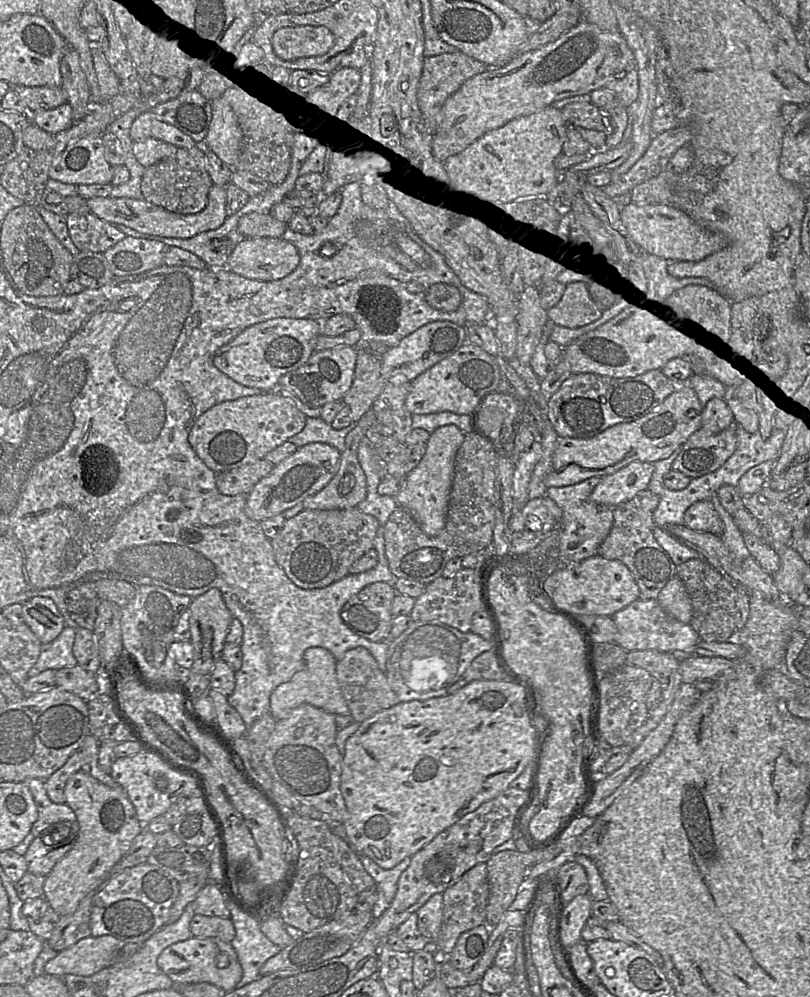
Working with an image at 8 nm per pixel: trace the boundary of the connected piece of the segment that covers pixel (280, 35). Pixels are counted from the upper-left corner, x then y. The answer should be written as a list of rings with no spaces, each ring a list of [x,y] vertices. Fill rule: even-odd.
[[[291,26],[278,29],[272,37],[275,54],[285,60],[322,56],[334,45],[334,35],[324,26]]]

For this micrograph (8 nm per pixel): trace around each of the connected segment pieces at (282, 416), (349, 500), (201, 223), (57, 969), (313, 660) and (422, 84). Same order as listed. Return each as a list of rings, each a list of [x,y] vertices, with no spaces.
[[[279,388],[262,391],[265,392],[215,404],[195,421],[188,436],[190,446],[215,473],[263,458],[305,427],[308,416],[284,397]]]
[[[370,408],[357,422],[357,426],[348,433],[345,440],[345,450],[341,453],[338,471],[331,481],[317,493],[308,496],[301,503],[304,509],[332,510],[357,507],[367,496],[365,473],[358,461],[358,447],[365,437],[366,431],[375,422],[375,413]]]
[[[213,184],[208,193],[206,207],[196,214],[179,214],[143,199],[92,197],[88,199],[91,212],[97,217],[111,223],[123,224],[145,234],[172,238],[191,238],[199,233],[219,228],[227,218],[226,186]]]
[[[111,935],[89,936],[58,952],[44,966],[48,975],[91,976],[111,966],[122,954],[123,942]]]
[[[310,647],[303,654],[304,667],[293,677],[279,685],[270,695],[269,712],[276,721],[285,719],[291,711],[302,704],[311,704],[334,715],[350,715],[336,676],[337,660],[323,647]]]
[[[461,52],[445,53],[424,59],[419,81],[417,99],[426,131],[434,136],[440,124],[440,112],[446,100],[454,94],[468,79],[487,70],[487,66]]]

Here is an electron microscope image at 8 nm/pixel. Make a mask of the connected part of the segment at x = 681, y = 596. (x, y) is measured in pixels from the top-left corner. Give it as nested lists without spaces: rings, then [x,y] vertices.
[[[675,575],[660,591],[657,602],[663,610],[682,624],[692,618],[692,603],[683,581]]]

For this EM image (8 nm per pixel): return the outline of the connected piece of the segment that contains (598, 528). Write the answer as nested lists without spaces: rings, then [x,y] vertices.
[[[591,477],[570,486],[550,487],[546,491],[546,495],[562,509],[558,546],[559,565],[577,563],[596,555],[601,543],[611,530],[613,524],[612,508],[599,506],[590,499],[593,489],[601,480],[601,477]]]

